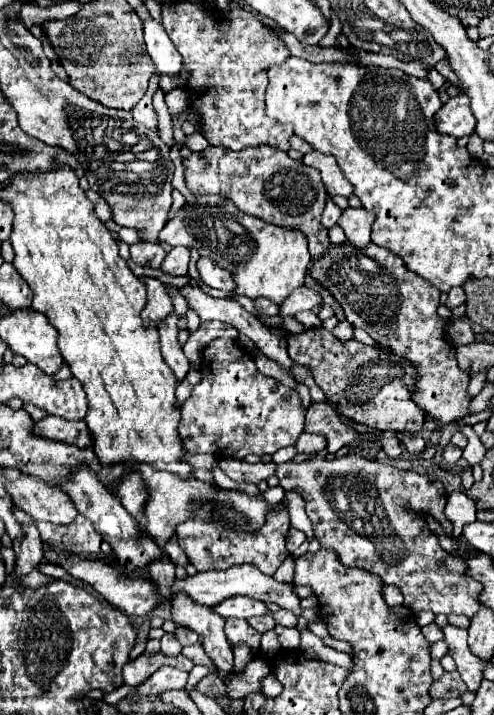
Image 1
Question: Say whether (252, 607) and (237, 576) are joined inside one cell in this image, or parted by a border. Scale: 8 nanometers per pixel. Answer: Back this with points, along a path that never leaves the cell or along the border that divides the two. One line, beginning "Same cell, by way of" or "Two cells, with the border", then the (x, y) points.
Two cells, with the border (213, 607), (214, 605), (219, 605), (222, 601), (228, 600), (230, 597), (237, 596), (253, 597), (254, 599), (265, 602)

